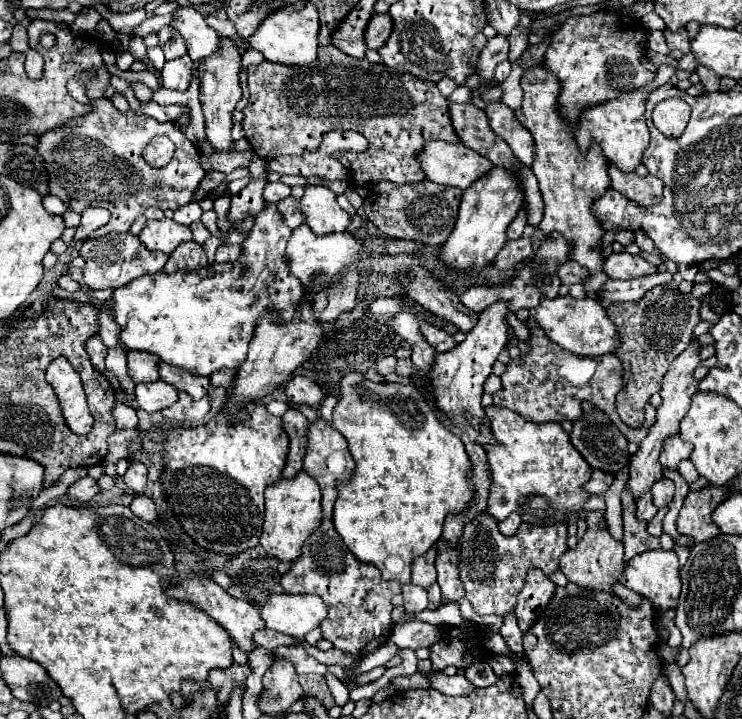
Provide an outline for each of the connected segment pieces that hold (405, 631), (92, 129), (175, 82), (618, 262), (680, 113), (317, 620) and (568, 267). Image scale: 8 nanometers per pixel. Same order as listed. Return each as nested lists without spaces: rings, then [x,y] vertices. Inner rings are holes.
[[[411,621],[401,627],[395,627],[389,637],[399,649],[409,647],[409,649],[419,649],[419,647],[429,647],[439,641],[439,631],[433,625]]]
[[[75,79],[67,83],[67,89],[73,99],[85,99],[93,109],[87,115],[73,117],[69,123],[43,133],[37,151],[45,161],[51,195],[57,195],[77,213],[87,207],[105,207],[111,213],[109,223],[95,231],[93,237],[109,231],[129,231],[133,221],[143,215],[147,207],[173,211],[191,201],[199,181],[205,177],[205,171],[199,165],[197,147],[185,137],[175,121],[159,123],[153,117],[137,115],[131,109],[121,113],[109,97],[89,99],[83,91],[83,83]],[[155,135],[167,135],[177,147],[171,163],[163,169],[153,169],[141,159],[143,145],[147,145]]]
[[[189,55],[167,61],[163,71],[161,71],[163,87],[177,89],[177,91],[187,91],[189,81],[191,81],[191,69],[193,69],[193,61],[191,61]]]
[[[613,253],[605,259],[603,271],[611,279],[635,279],[643,275],[657,273],[657,267],[647,263],[641,255],[629,255],[629,253]]]
[[[671,97],[661,101],[653,111],[653,123],[665,137],[681,137],[689,123],[691,107],[679,99]]]
[[[271,595],[261,609],[267,629],[303,639],[327,617],[327,607],[315,595]]]
[[[567,261],[565,265],[559,267],[559,277],[563,285],[573,285],[573,283],[583,283],[589,277],[589,271],[581,267],[577,261]]]

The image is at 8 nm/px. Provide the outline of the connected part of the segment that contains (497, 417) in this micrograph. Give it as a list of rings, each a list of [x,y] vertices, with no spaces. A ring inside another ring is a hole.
[[[499,405],[485,407],[485,417],[493,437],[497,439],[497,443],[485,445],[491,465],[491,515],[503,521],[515,511],[525,523],[533,523],[533,509],[559,509],[561,515],[569,513],[569,517],[575,519],[575,513],[589,499],[589,493],[583,493],[583,485],[593,469],[577,453],[577,449],[571,447],[569,435],[563,427],[555,421],[531,423],[519,413]]]

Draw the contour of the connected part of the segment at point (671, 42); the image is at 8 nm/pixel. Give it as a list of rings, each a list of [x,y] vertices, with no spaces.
[[[665,27],[665,29],[663,29],[663,35],[665,35],[665,39],[667,39],[669,49],[679,49],[679,51],[683,51],[683,53],[689,53],[689,51],[691,51],[691,47],[689,47],[689,35],[687,35],[685,29],[679,29],[677,33],[671,33],[671,31]]]

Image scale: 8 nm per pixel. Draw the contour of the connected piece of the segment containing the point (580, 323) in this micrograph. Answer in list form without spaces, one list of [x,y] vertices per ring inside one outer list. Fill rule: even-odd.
[[[567,295],[567,297],[555,297],[551,301],[541,301],[537,307],[531,309],[531,317],[539,321],[539,325],[543,325],[543,331],[553,343],[581,357],[599,357],[615,353],[621,343],[615,325],[609,321],[605,313],[605,307],[591,297],[573,299],[571,295]]]

